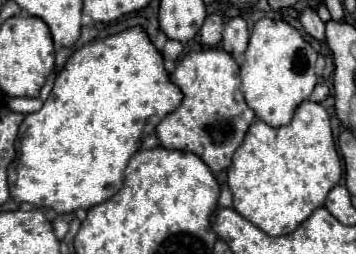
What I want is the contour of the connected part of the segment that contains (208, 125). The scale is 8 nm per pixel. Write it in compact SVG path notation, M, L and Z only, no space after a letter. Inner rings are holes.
M222 48L188 52L170 78L184 92L184 100L156 126L160 144L164 148L198 154L212 172L226 170L232 154L242 144L248 126L256 118L240 92L236 60Z

